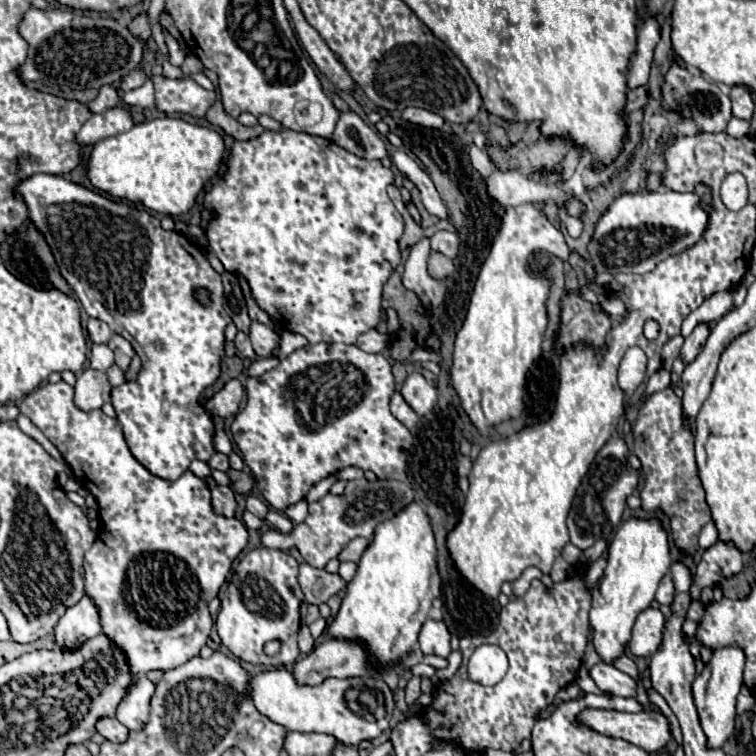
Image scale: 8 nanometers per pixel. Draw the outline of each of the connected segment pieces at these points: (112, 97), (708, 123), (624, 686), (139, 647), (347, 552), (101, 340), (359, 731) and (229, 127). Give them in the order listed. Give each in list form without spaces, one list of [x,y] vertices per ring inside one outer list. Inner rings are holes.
[[[106,86],[106,88],[100,88],[98,98],[88,104],[88,110],[90,110],[92,114],[102,114],[102,112],[106,112],[108,108],[118,106],[118,102],[120,102],[118,90],[116,90],[114,86]]]
[[[672,64],[664,74],[662,82],[662,110],[664,112],[678,112],[684,120],[692,120],[700,126],[702,132],[724,132],[728,120],[732,118],[730,98],[726,88],[720,84],[710,82],[704,76],[694,76],[680,64]]]
[[[598,662],[590,668],[590,676],[594,678],[596,686],[604,692],[614,692],[616,696],[634,696],[636,694],[636,682],[628,674],[616,670],[612,664]]]
[[[64,380],[58,384],[48,382],[24,398],[20,412],[42,430],[70,464],[76,480],[96,496],[100,530],[96,542],[84,556],[86,596],[98,608],[102,634],[126,656],[130,674],[176,668],[196,658],[210,636],[212,618],[208,614],[208,602],[218,596],[234,558],[248,544],[246,526],[238,518],[218,516],[212,508],[206,482],[192,472],[184,472],[174,482],[150,474],[130,454],[116,418],[108,418],[102,410],[82,412],[74,406],[72,398],[74,388],[70,384]]]
[[[354,538],[354,540],[338,554],[338,560],[340,560],[340,562],[358,562],[366,546],[368,546],[368,540],[366,540],[366,538]]]
[[[90,318],[86,328],[88,328],[90,340],[96,342],[96,344],[106,344],[110,340],[110,336],[112,336],[112,330],[108,328],[108,324],[102,322],[102,320],[98,320],[98,318]]]
[[[270,668],[258,674],[250,674],[248,694],[256,706],[256,710],[268,716],[272,722],[284,726],[286,730],[296,732],[324,732],[334,736],[338,742],[346,746],[358,746],[362,740],[374,740],[380,736],[380,728],[376,722],[368,722],[362,716],[348,710],[344,692],[352,686],[354,678],[338,680],[326,678],[318,686],[298,684],[294,672],[288,668]]]
[[[217,94],[214,108],[210,108],[210,112],[208,112],[208,122],[210,122],[212,126],[222,128],[226,134],[230,134],[230,136],[236,138],[236,124],[238,124],[238,120],[232,118],[230,114],[226,114],[226,110],[224,110],[219,94]]]

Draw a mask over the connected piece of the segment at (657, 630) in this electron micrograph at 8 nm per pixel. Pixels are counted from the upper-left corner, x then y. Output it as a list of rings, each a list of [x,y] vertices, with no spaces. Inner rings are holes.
[[[646,608],[632,628],[628,648],[634,656],[652,656],[662,642],[664,614],[658,608]]]

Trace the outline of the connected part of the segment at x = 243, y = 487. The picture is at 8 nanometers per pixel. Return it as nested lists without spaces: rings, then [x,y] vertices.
[[[228,470],[226,472],[228,478],[230,478],[230,488],[236,492],[236,494],[248,494],[254,486],[254,478],[248,476],[246,472],[236,472],[236,470]]]

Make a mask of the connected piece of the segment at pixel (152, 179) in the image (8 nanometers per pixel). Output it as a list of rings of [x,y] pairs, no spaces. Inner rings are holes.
[[[158,118],[142,124],[134,124],[128,132],[116,134],[110,138],[104,138],[94,144],[88,164],[86,164],[86,176],[92,182],[94,188],[108,192],[112,198],[128,200],[132,204],[144,206],[146,210],[178,216],[192,208],[198,192],[204,188],[204,184],[218,172],[220,160],[224,154],[224,142],[222,136],[206,126],[188,124],[182,118]]]

